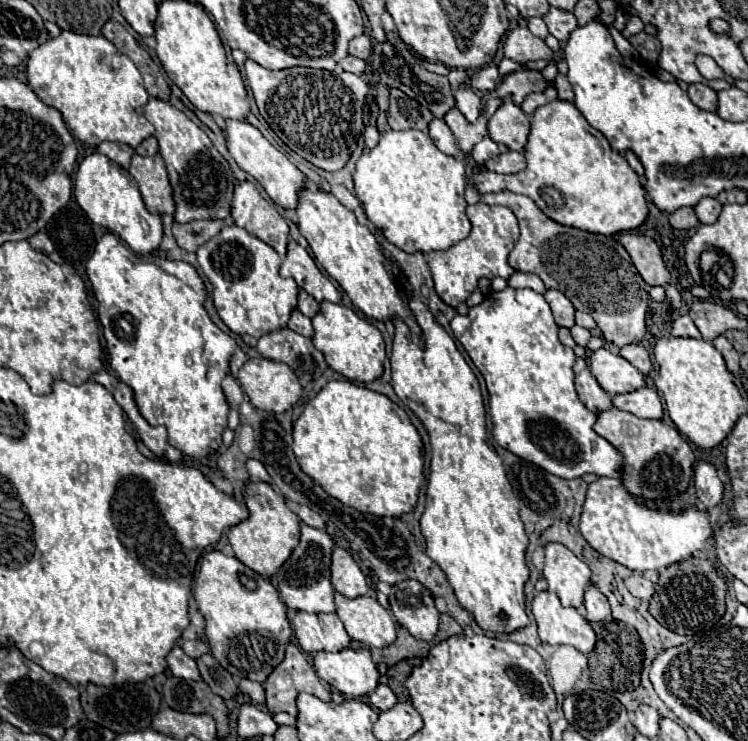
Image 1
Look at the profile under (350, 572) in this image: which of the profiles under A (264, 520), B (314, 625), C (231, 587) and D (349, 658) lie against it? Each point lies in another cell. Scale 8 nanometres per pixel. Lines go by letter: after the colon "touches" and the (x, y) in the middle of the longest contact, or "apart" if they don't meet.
A: apart
B: apart
C: apart
D: apart

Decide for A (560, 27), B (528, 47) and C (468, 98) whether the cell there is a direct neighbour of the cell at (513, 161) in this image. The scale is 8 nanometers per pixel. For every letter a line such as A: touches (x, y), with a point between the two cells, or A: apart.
A: apart
B: apart
C: apart

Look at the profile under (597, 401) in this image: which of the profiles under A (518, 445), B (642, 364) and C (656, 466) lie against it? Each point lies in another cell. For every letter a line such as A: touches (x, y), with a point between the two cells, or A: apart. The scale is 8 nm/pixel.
A: touches (576, 390)
B: apart
C: touches (604, 410)

